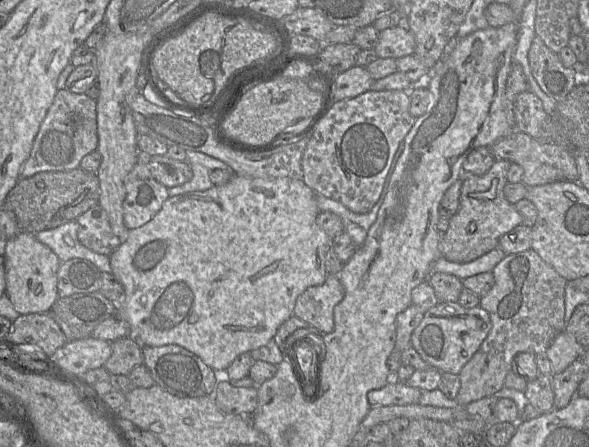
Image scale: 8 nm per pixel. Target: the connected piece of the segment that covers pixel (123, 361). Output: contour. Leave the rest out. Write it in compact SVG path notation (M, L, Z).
M125 337L112 343L112 355L104 365L111 375L126 375L144 364L140 344L130 337Z

